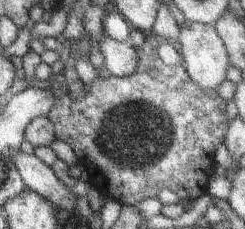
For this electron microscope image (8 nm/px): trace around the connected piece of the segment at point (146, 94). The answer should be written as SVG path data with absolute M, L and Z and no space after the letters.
M148 32L145 34L144 42L141 44L141 46L139 46L139 47L136 47L134 45L132 45L132 46L135 47L136 51L138 52L138 65L136 66L136 71L133 72L133 74L130 74L130 75L127 75L124 77L118 77L115 75L107 76L106 78L99 77L98 79L91 82L91 84L84 85L83 92L85 93L85 95L80 100L77 100L77 102L71 102L71 100L69 100L69 98L67 97L67 93L68 93L67 87L66 87L65 83L62 82L62 80L61 81L59 80L56 82L56 81L49 81L49 78L47 78L46 80L37 82L37 80L35 80L33 78L33 74L31 74L31 72L33 72L33 70L31 70L31 68L29 68L29 52L28 51L27 51L27 54L25 54L25 56L23 56L23 58L27 58L27 60L25 60L25 64L23 64L23 70L25 70L25 76L27 76L27 78L29 78L30 87L33 87L36 89L39 89L39 88L49 89L54 94L56 101L55 101L55 104L52 106L52 109L49 110L49 112L46 114L47 120L49 122L51 122L51 124L53 125L55 138L57 140L61 140L61 141L65 142L65 144L69 144L69 146L71 147L71 150L73 150L73 152L76 156L77 162L82 166L82 170L87 172L88 177L89 177L88 182L94 188L94 192L96 194L108 195L111 199L119 202L121 205L127 204L127 206L133 205L136 202L139 202L140 200L149 198L149 197L155 197L155 195L157 194L157 192L159 192L159 190L161 190L161 188L168 188L169 190L173 191L181 201L188 201L190 198L196 199L198 196L201 196L201 194L206 194L206 186L207 186L207 179L209 178L209 170L211 168L212 162L214 162L213 151L215 150L215 148L217 148L217 146L219 146L219 144L221 144L223 142L223 139L224 139L224 134L225 134L226 126L228 123L228 116L226 115L226 102L223 99L221 99L221 97L219 97L219 95L217 95L217 93L215 92L215 89L202 89L200 86L197 86L194 82L190 81L188 74L185 72L183 61L181 60L181 57L178 54L177 48L179 46L179 43L177 42L177 40L174 41L173 39L166 39L166 38L163 38L163 37L160 37L157 35L153 35L152 33Z

